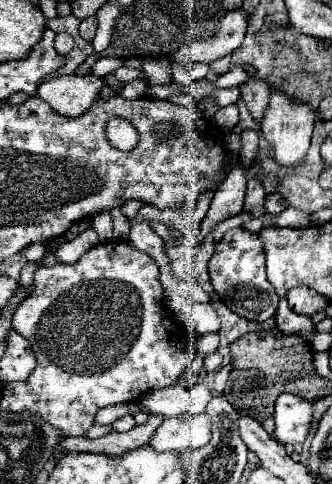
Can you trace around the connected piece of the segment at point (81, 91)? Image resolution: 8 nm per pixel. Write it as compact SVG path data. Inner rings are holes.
M58 75L38 87L38 97L62 117L82 115L108 83L96 75Z

